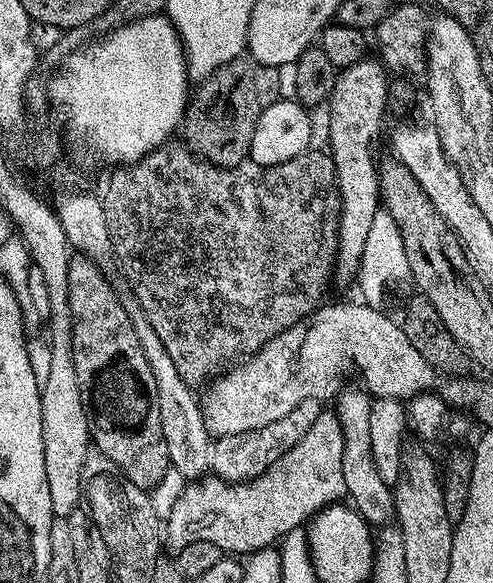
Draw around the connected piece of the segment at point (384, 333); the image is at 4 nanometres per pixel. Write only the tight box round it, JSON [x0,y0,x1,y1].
[200,302,436,436]

